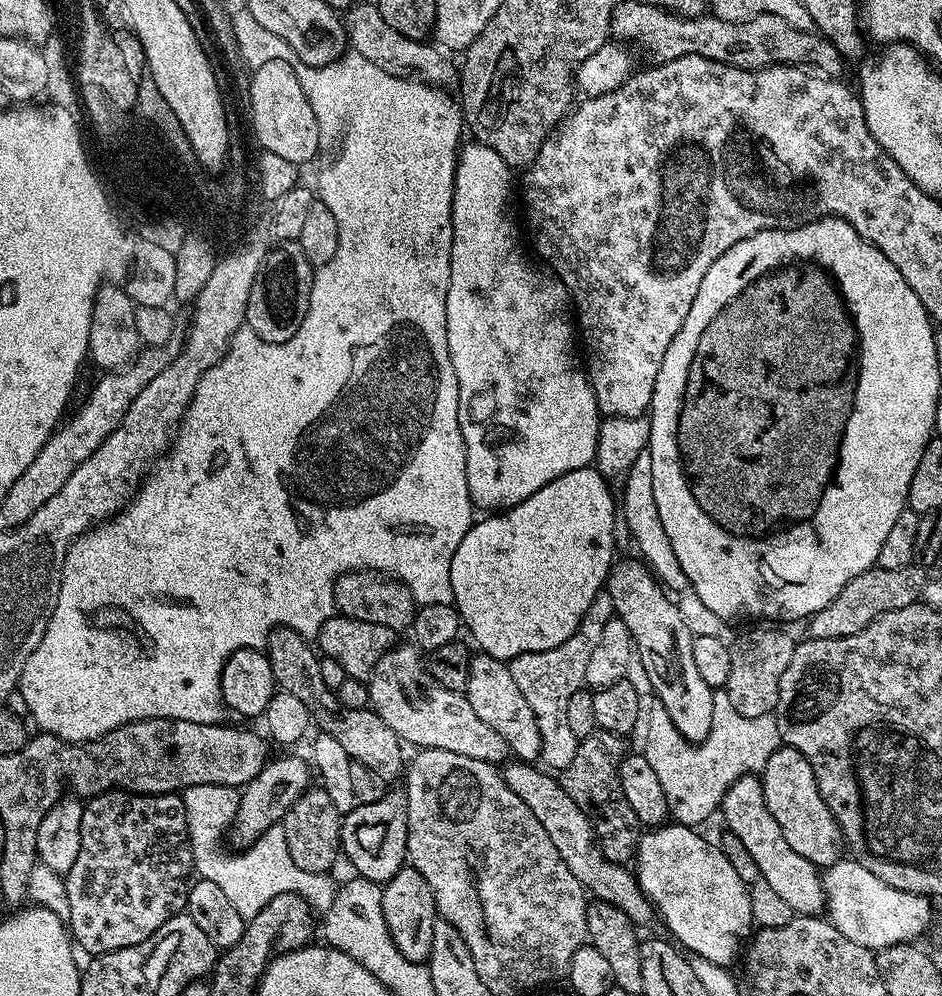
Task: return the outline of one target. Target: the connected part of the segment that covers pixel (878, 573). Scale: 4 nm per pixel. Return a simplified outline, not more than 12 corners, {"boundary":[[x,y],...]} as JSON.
{"boundary":[[870,567],[810,617],[813,640],[846,638],[924,595],[925,569]]}

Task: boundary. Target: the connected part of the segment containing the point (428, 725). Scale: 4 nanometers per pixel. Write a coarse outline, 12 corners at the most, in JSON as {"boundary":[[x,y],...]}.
{"boundary":[[411,643],[366,681],[401,741],[495,764],[510,754]]}

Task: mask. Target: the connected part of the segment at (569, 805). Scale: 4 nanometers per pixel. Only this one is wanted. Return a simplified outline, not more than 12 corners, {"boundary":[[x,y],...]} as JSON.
{"boundary":[[505,763],[562,862],[596,900],[641,926],[654,916],[635,875],[609,858],[559,779]]}

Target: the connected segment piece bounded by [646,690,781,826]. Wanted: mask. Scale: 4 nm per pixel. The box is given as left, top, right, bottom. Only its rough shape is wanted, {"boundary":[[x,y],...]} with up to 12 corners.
{"boundary":[[713,695],[710,734],[677,738],[667,712],[648,762],[677,824],[717,815],[730,786],[781,747],[775,715]]}

